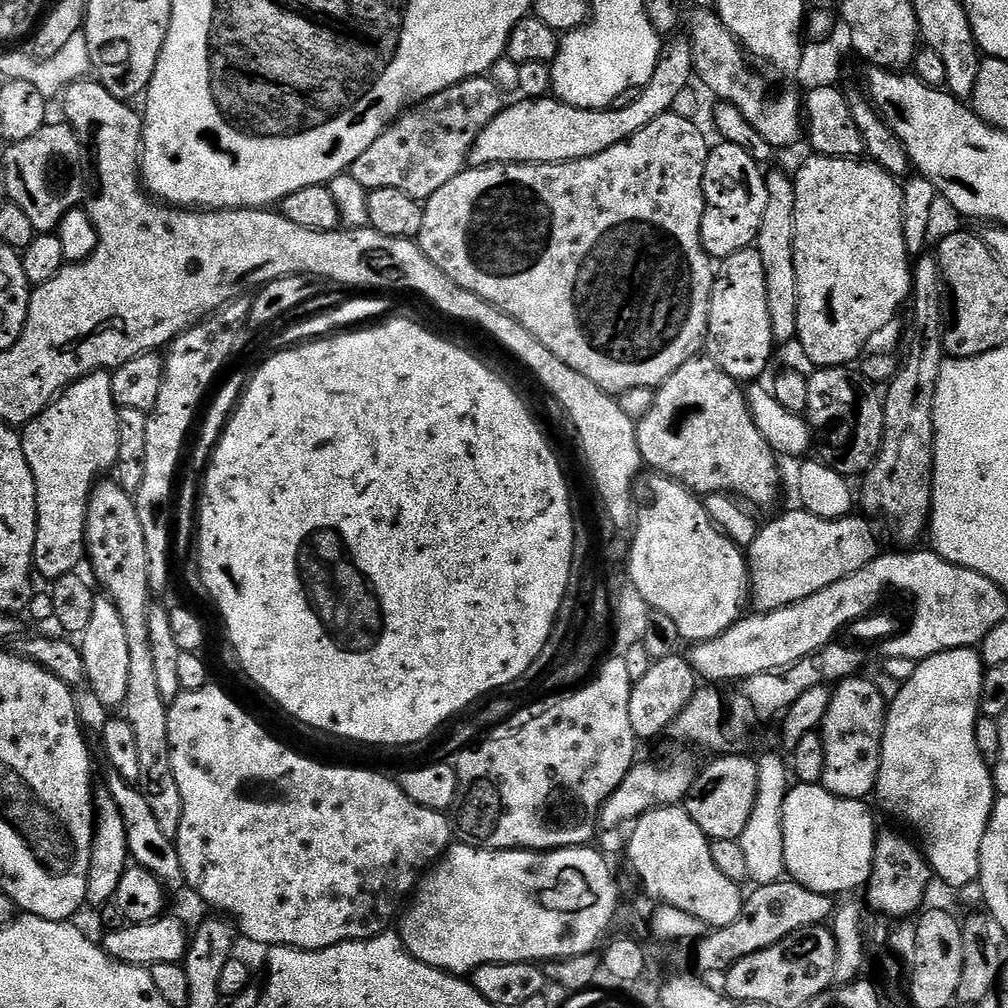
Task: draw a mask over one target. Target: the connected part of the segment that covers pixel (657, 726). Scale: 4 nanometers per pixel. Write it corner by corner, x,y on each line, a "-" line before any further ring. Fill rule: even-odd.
677,654
670,658
654,660
646,675
634,681
630,694
630,727
637,741
656,740
667,733
672,723
686,710
690,698
694,698
698,687
698,677
692,668
691,659

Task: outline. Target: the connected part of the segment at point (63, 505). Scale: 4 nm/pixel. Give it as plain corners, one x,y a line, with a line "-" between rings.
97,370
86,374
81,380
73,380
48,407
23,425
22,439
26,462
30,462
30,474
34,474
36,487
36,541
32,566
41,572
48,582
76,572
81,560
85,559
84,531
86,530
86,510
92,489
107,470
115,469
118,458
118,414
120,408
114,402
112,372

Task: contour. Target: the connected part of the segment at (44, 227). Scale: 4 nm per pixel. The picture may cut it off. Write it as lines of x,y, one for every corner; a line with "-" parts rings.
45,123
38,134
30,134
17,144
9,143
4,152
4,176
2,182
8,191
8,199
13,204
22,206
22,211
34,222
37,233
55,232
60,227
62,218
71,208
79,208
86,200
86,153
78,138
67,123

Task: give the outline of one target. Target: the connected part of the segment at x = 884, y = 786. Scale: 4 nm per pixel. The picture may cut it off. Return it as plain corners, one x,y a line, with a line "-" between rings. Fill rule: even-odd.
976,648
934,654
917,663
914,674
899,685
900,693
893,700
891,697
888,704
880,773
876,779
875,795
880,796
885,810
920,831
919,843
935,879
955,890
975,884
980,879
982,838
992,820
992,807
998,799
993,769
989,761
982,758
978,742
974,742
976,722
981,715
984,670
984,661

